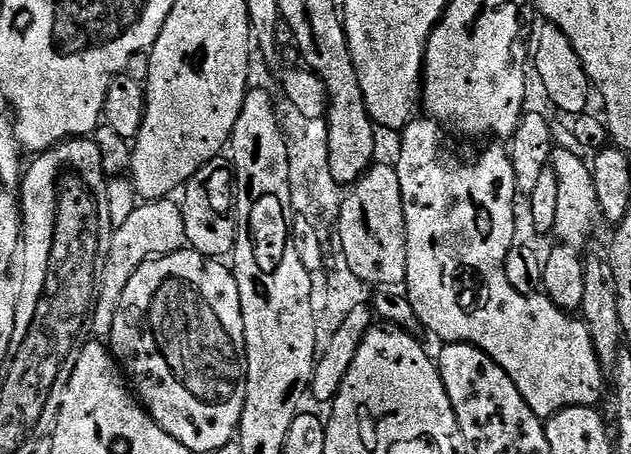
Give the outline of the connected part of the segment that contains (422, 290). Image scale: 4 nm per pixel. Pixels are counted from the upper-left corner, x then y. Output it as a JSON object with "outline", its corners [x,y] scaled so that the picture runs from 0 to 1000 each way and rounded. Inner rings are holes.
{"outline":[[[656,258],[648,275],[634,289],[635,333],[629,339],[629,357],[626,355],[626,372],[632,388],[635,438],[642,460],[645,608],[639,630],[640,637],[648,637],[643,639],[645,652],[651,661],[651,678],[658,678],[658,696],[664,703],[666,716],[669,720],[675,718],[689,742],[700,744],[697,749],[700,756],[742,753],[745,762],[756,762],[778,793],[784,793],[784,802],[791,802],[797,811],[797,819],[803,819],[803,828],[810,828],[816,855],[823,855],[835,899],[842,899],[842,907],[849,921],[868,925],[900,894],[945,896],[948,892],[946,883],[952,877],[952,857],[957,855],[959,841],[962,850],[962,833],[952,826],[956,808],[940,764],[937,731],[927,718],[926,707],[906,689],[887,683],[862,645],[824,648],[816,643],[816,634],[810,634],[810,626],[800,630],[803,612],[794,612],[794,597],[800,593],[803,555],[816,540],[813,496],[819,489],[819,471],[813,465],[813,443],[823,436],[816,370],[808,348],[808,333],[799,319],[775,317],[781,322],[772,324],[751,357],[723,357],[718,348],[699,348],[699,304],[693,297],[693,286],[696,289],[694,271],[685,258],[672,258]]]}

